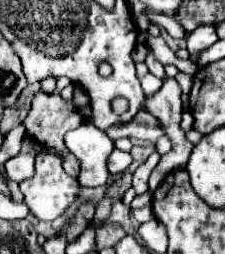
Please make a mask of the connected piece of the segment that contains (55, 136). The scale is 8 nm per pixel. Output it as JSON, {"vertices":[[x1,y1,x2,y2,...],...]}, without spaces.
{"vertices":[[37,92,31,104,27,118,23,120,25,134,41,146,53,148,63,156,63,168,67,174,77,176,79,166,75,166,75,156,65,148,63,136,65,132,77,128,83,118,75,112,71,102,65,102,59,94]]}

